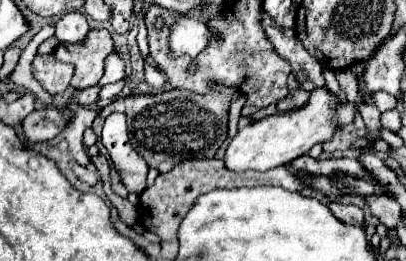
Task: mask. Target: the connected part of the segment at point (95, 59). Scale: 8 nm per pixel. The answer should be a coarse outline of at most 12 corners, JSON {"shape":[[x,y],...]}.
{"shape":[[92,29],[83,44],[59,44],[55,58],[75,62],[71,86],[95,86],[105,58],[111,34]]}

